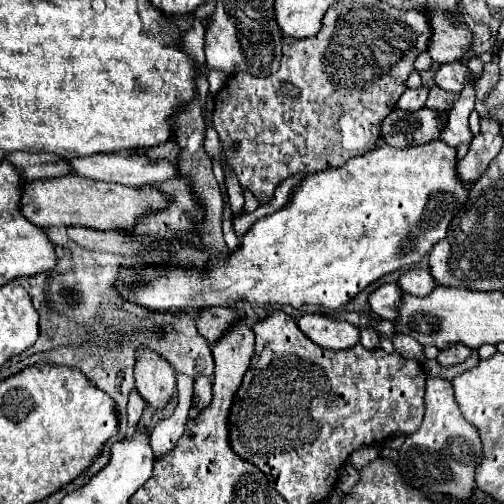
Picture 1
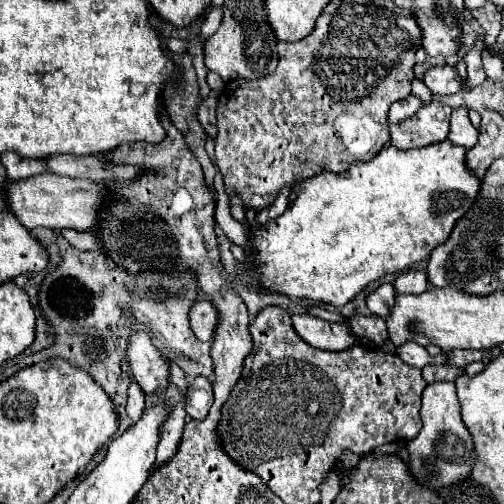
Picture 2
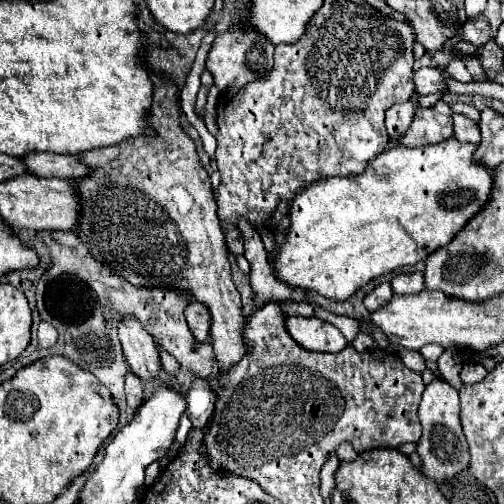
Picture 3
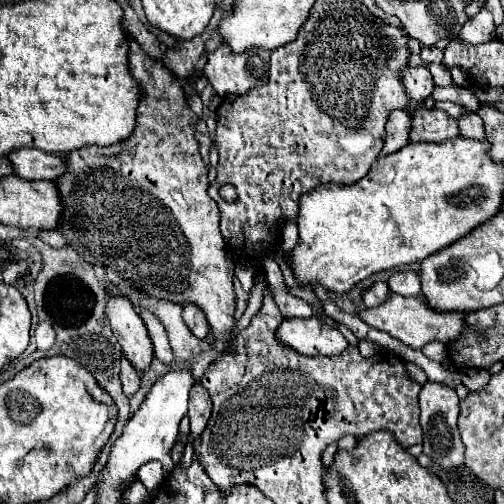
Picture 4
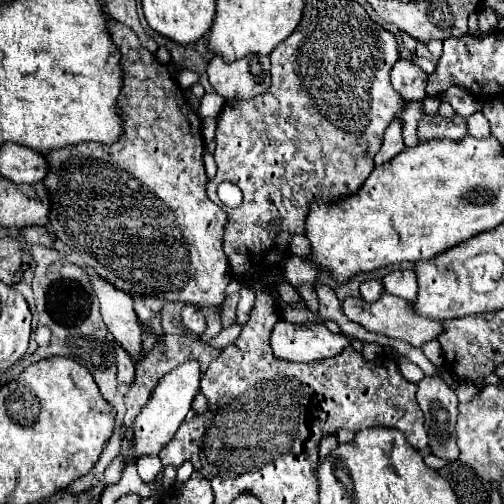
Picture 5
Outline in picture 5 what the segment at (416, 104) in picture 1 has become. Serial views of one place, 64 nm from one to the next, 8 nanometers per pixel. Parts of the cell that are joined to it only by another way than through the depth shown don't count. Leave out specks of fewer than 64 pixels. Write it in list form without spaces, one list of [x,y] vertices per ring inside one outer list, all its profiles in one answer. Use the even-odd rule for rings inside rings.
[[[392,120],[392,124],[386,128],[384,132],[384,140],[382,140],[382,146],[374,158],[374,166],[380,166],[380,164],[386,164],[388,160],[392,160],[400,150],[404,148],[404,142],[400,138],[400,120]]]

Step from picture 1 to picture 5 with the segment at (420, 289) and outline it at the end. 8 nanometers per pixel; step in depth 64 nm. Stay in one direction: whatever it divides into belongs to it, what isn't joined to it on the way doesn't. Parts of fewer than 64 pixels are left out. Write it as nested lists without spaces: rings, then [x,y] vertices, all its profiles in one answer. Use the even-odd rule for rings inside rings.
[[[396,270],[390,272],[382,278],[384,290],[388,294],[394,294],[398,298],[404,298],[408,302],[416,300],[416,292],[418,292],[418,284],[416,284],[416,274],[414,270]]]

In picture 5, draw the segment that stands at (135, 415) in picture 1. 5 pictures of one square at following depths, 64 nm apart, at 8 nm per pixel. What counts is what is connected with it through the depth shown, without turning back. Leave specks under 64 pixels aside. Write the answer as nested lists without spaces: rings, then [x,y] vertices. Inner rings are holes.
[[[112,340],[112,346],[114,346],[114,350],[116,350],[116,368],[118,368],[118,380],[120,382],[124,382],[124,384],[134,384],[134,372],[136,372],[136,368],[134,368],[134,364],[132,364],[132,358],[128,356],[128,352],[116,342],[116,340]]]

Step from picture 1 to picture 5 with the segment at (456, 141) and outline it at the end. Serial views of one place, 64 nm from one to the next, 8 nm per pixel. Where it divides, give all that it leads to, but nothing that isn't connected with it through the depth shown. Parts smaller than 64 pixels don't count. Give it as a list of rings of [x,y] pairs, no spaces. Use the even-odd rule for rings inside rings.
[[[472,114],[466,118],[468,120],[468,134],[474,138],[488,138],[490,134],[490,124],[482,114]]]

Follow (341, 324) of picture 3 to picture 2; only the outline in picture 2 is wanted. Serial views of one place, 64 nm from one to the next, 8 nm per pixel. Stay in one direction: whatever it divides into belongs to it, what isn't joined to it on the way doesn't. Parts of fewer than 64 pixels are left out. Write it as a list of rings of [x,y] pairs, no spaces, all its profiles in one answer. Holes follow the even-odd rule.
[[[358,316],[358,318],[348,318],[344,320],[346,326],[350,326],[352,334],[358,338],[368,338],[376,346],[384,346],[388,340],[386,324],[378,316]]]

